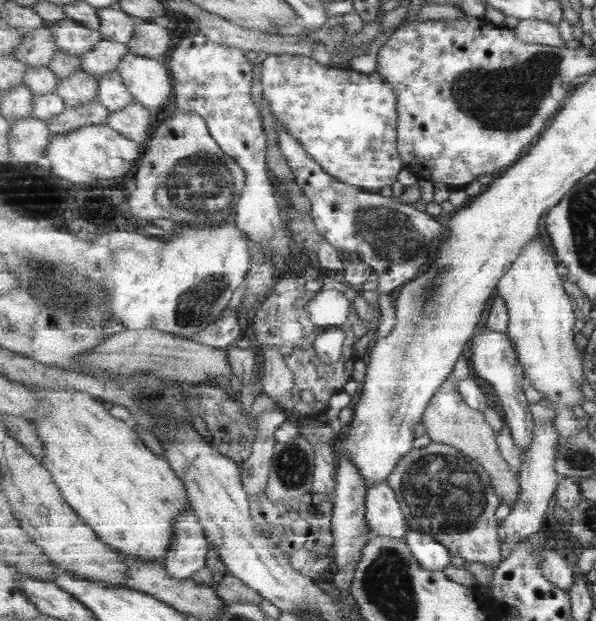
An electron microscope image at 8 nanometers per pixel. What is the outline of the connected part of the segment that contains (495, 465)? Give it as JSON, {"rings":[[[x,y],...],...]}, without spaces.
{"rings":[[[451,377],[442,389],[435,395],[431,406],[426,412],[424,422],[427,433],[432,441],[442,442],[462,450],[467,456],[476,458],[482,462],[483,466],[490,472],[494,487],[502,496],[504,503],[514,507],[518,502],[519,495],[522,493],[522,481],[520,475],[512,468],[502,453],[502,447],[498,441],[498,431],[488,421],[486,413],[475,410],[466,401],[460,389],[460,384],[454,377]]]}

